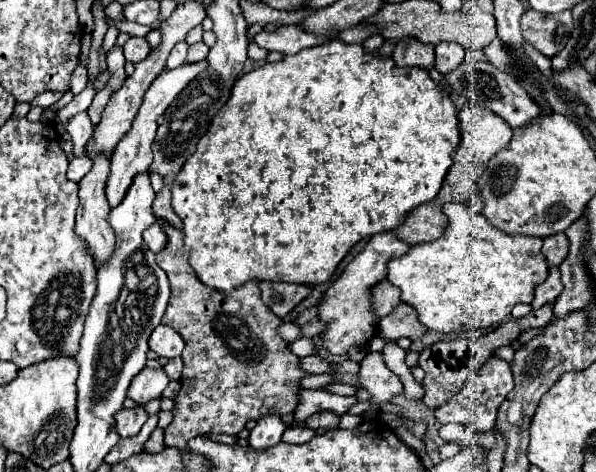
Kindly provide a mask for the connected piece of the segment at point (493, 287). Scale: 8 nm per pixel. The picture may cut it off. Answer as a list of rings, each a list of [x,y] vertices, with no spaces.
[[[445,204],[443,212],[449,218],[449,224],[441,238],[411,246],[407,254],[387,264],[387,280],[401,290],[401,302],[411,304],[417,310],[419,322],[435,332],[467,332],[499,324],[519,302],[531,304],[533,288],[545,282],[549,274],[547,260],[541,256],[543,242],[531,240],[531,236],[507,234],[489,224],[483,214],[471,212],[465,204]]]

